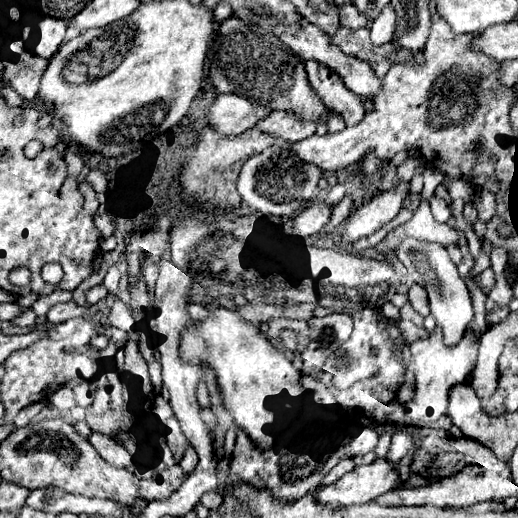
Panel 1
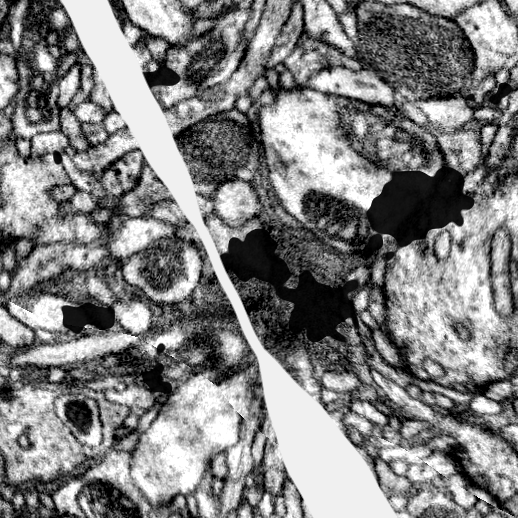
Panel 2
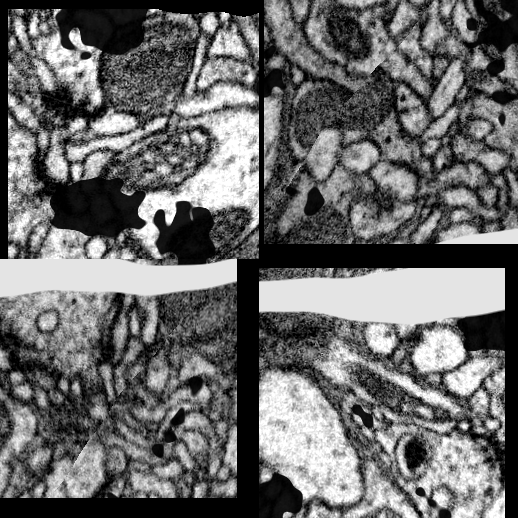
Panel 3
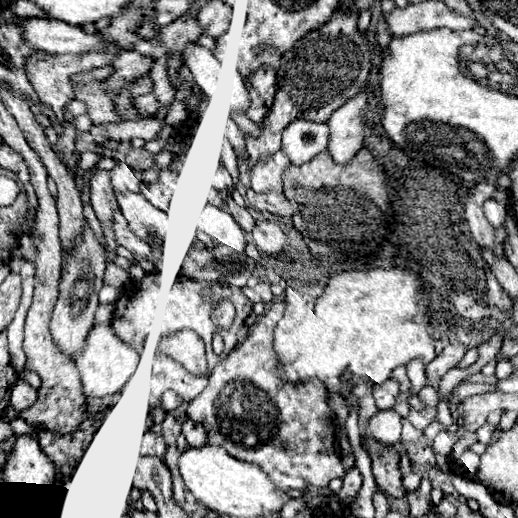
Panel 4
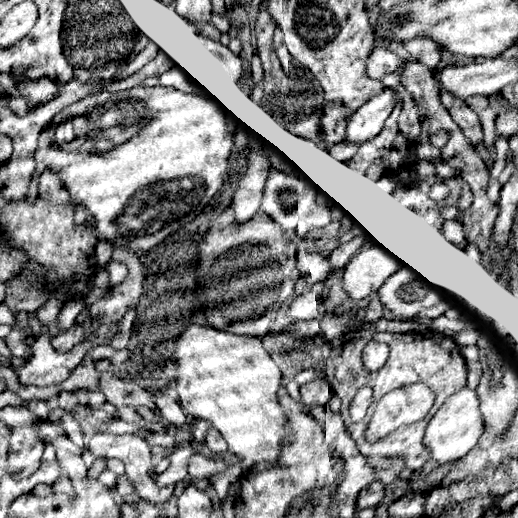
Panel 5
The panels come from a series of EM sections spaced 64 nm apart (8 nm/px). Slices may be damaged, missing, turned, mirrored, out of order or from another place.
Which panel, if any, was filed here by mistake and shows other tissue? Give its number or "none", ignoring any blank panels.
none

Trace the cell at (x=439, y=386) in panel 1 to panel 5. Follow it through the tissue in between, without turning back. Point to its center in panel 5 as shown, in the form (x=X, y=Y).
(x=453, y=434)

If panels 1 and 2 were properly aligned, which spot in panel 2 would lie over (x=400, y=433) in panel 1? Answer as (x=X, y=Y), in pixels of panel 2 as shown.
(x=31, y=482)

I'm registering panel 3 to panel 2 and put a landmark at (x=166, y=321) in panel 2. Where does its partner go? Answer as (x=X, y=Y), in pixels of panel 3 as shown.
(x=358, y=331)

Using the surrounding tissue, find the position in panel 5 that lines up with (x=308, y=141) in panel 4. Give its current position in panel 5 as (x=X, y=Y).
(x=287, y=201)

